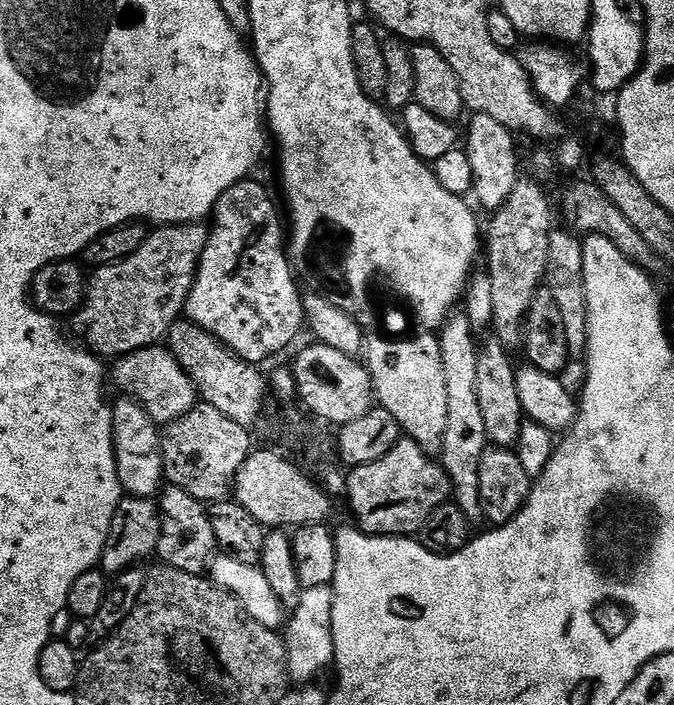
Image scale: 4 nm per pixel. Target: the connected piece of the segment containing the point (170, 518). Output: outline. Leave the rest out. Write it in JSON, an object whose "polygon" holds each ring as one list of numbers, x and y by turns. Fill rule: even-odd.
{"polygon":[[167,485,161,491,161,494,159,495,158,507,160,510,160,536,159,536,159,546,158,546,157,551,156,551,157,557,160,556,163,559,161,561,167,567,180,569,184,573,194,574,195,576,205,575,207,573,207,570,211,567,211,563,215,557,215,554,217,553,219,544,218,544,217,540,214,538,213,526,211,526,211,524,210,524,209,516,207,514,207,509,205,508,203,501,194,498,193,495,187,494,187,492,182,490,181,487,174,487,172,485]]}

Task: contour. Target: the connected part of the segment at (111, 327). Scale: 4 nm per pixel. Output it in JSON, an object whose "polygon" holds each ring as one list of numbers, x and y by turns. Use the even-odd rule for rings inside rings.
{"polygon":[[200,222,160,226,149,231,146,242,142,242,142,246,136,253,130,254,130,258,95,269,90,276,90,287,84,303,71,321,73,330,77,332,75,335,82,341,83,347,101,358,119,358,130,356,139,348,159,345,167,337,170,326,175,320,181,319,185,311,188,295,196,281,196,265,202,258,202,250,207,241,208,228]]}

